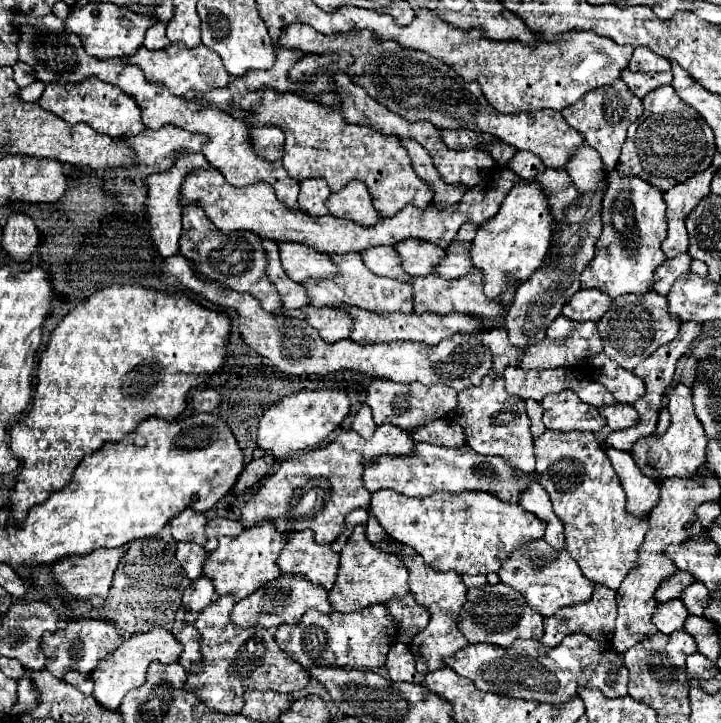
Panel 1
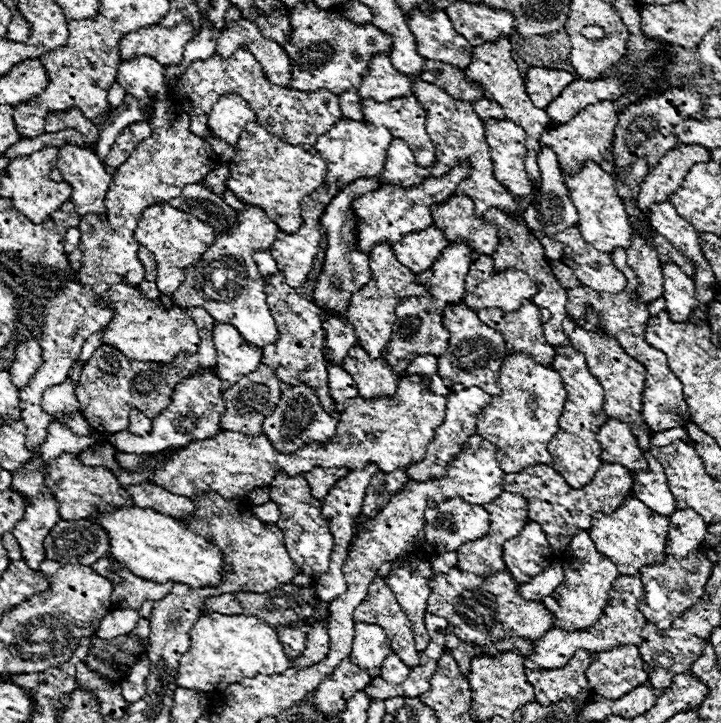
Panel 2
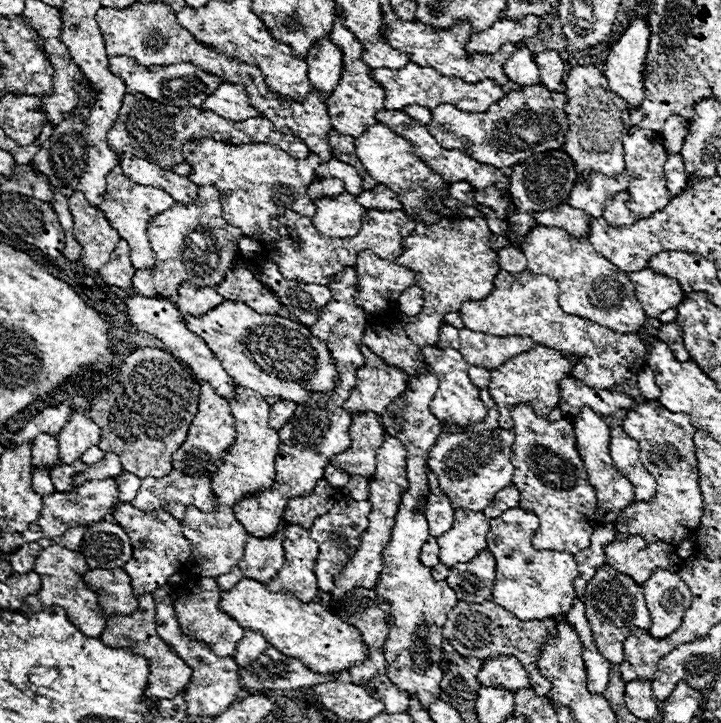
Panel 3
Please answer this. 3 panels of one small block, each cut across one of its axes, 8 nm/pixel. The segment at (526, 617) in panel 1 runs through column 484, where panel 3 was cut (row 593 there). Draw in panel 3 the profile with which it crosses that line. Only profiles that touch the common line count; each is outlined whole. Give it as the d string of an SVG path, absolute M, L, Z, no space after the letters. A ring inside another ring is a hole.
M604 564L596 568L596 574L588 582L586 592L584 592L584 604L586 604L586 618L588 618L598 652L604 658L608 658L610 664L620 664L624 636L632 628L648 630L650 626L650 614L646 608L642 586L636 584L628 574L620 574L610 564Z

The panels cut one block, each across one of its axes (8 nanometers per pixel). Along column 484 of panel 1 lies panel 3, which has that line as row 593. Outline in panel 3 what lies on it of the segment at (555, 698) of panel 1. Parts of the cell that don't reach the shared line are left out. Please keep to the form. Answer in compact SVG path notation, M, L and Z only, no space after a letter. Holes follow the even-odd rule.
M654 570L648 582L642 582L646 606L650 610L650 634L654 638L666 638L682 624L684 612L692 604L692 592L678 572Z

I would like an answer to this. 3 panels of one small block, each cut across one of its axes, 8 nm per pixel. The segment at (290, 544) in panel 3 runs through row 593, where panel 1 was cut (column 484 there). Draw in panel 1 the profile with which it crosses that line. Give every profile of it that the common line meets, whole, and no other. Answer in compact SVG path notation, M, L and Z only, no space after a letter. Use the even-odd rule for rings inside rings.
M472 270L468 272L468 276L456 278L456 280L446 280L440 274L432 274L432 276L422 276L416 278L412 288L414 288L414 306L416 312L434 312L434 314L450 314L450 312L460 312L460 314L474 314L474 316L482 316L482 318L490 318L496 320L500 316L506 314L518 286L522 282L520 280L508 280L508 288L498 296L498 298L486 298L484 294L484 274L480 270Z

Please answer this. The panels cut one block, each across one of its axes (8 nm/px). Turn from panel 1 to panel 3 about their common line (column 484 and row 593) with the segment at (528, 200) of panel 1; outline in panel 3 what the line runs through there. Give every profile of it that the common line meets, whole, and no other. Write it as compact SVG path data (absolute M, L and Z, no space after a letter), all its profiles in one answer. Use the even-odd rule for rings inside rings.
M244 578L234 588L222 592L220 608L242 628L264 634L266 642L276 650L300 658L304 666L320 674L344 672L352 664L362 662L368 654L354 626L342 622L316 602L300 602L292 592L270 592L266 584L252 582L252 578Z

